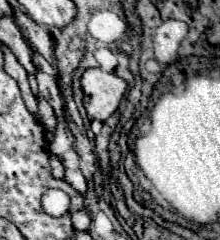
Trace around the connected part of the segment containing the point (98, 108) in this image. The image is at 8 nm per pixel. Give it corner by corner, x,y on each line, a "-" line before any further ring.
87,69
81,77
81,87
85,91
83,105
89,117
107,121
123,101
127,81
115,73
105,73
103,69

